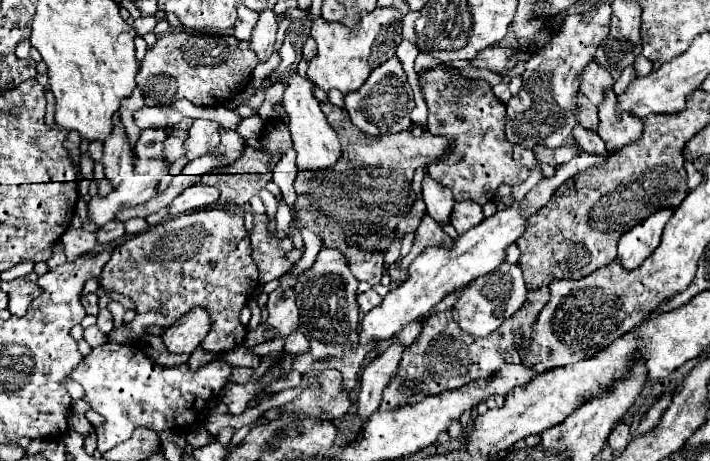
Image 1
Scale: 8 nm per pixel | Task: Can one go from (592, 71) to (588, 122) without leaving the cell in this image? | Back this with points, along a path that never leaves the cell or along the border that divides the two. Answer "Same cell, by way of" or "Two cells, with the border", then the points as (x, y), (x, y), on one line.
Two cells, with the border (580, 91), (585, 96), (587, 96), (587, 98), (593, 104), (596, 104), (598, 107)

